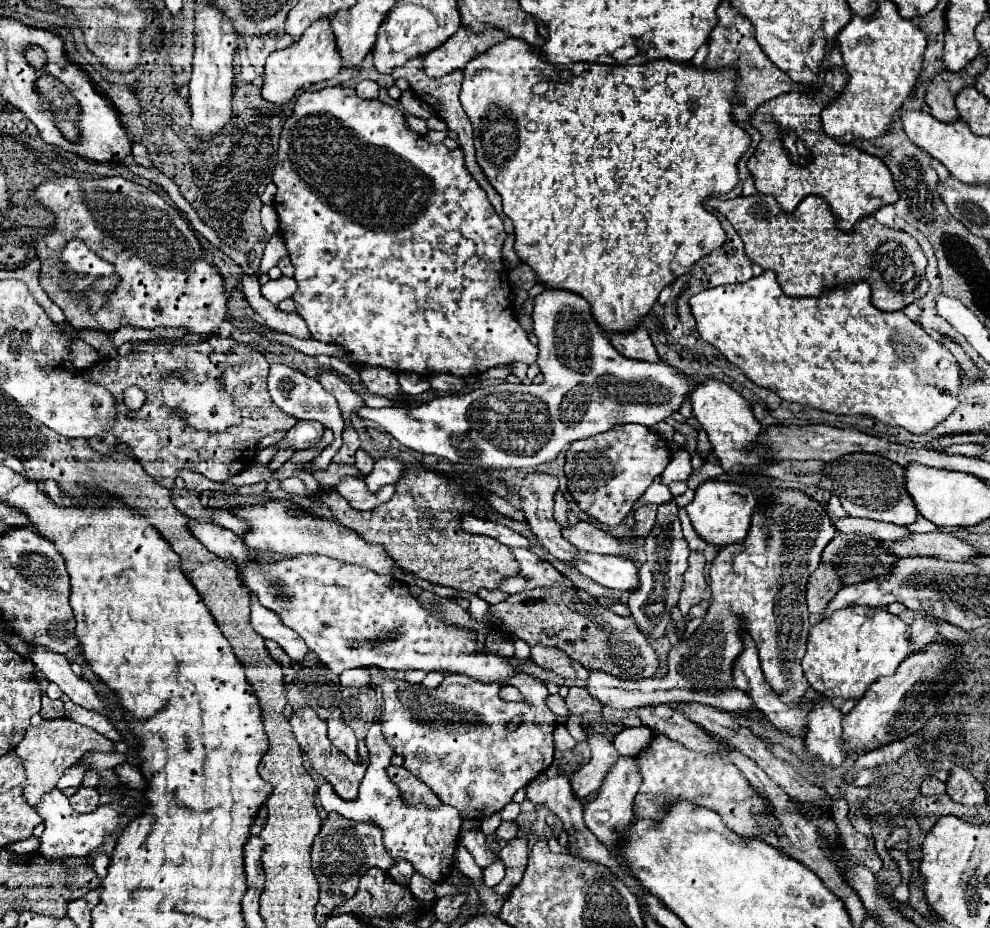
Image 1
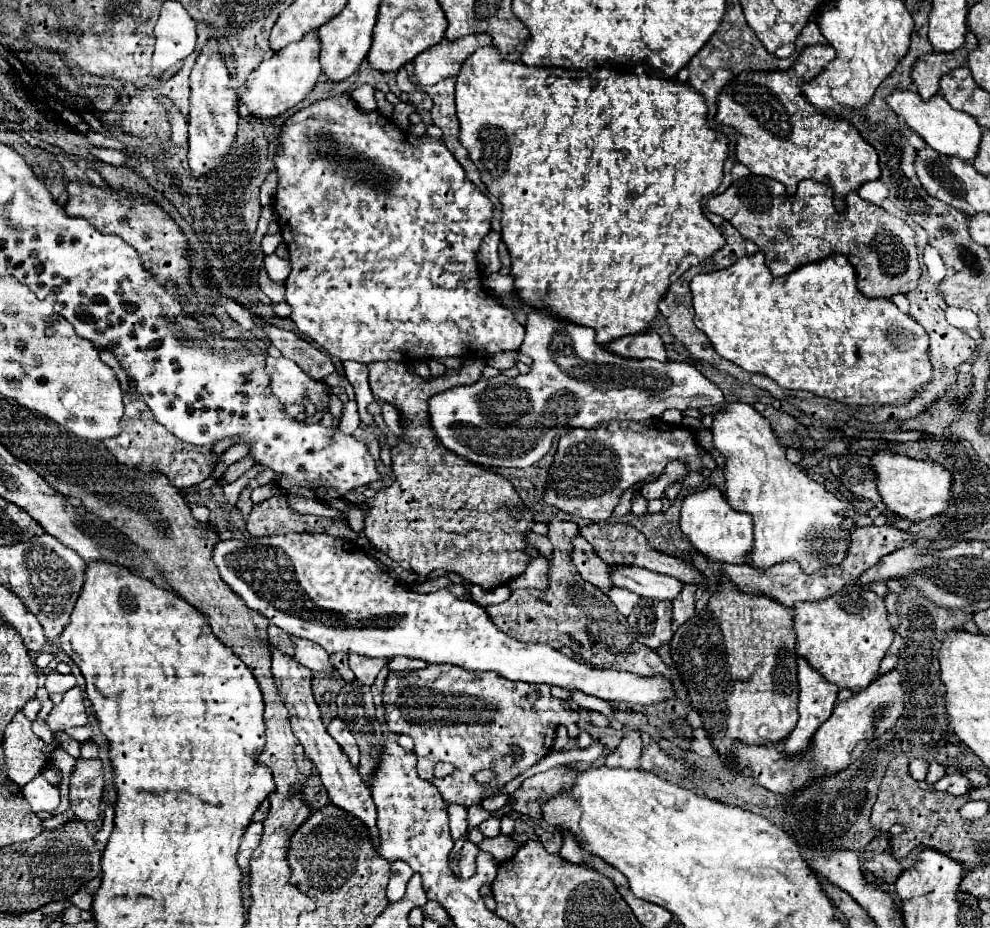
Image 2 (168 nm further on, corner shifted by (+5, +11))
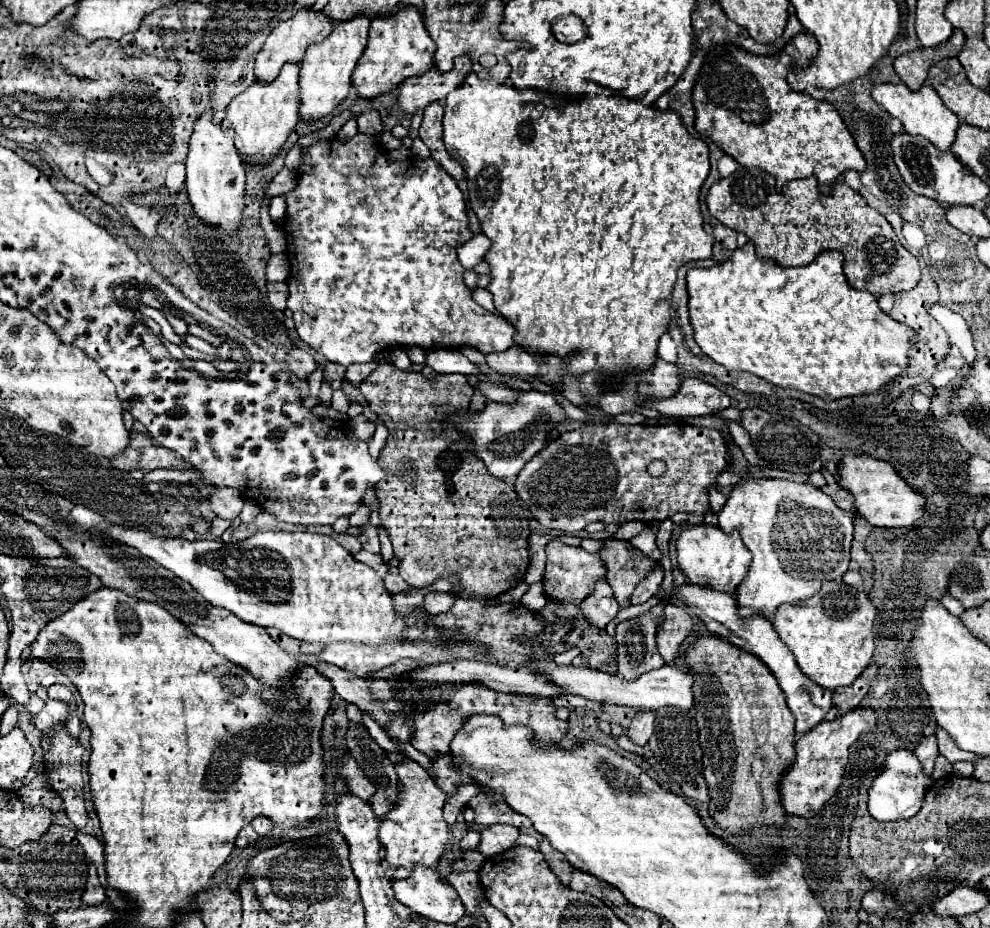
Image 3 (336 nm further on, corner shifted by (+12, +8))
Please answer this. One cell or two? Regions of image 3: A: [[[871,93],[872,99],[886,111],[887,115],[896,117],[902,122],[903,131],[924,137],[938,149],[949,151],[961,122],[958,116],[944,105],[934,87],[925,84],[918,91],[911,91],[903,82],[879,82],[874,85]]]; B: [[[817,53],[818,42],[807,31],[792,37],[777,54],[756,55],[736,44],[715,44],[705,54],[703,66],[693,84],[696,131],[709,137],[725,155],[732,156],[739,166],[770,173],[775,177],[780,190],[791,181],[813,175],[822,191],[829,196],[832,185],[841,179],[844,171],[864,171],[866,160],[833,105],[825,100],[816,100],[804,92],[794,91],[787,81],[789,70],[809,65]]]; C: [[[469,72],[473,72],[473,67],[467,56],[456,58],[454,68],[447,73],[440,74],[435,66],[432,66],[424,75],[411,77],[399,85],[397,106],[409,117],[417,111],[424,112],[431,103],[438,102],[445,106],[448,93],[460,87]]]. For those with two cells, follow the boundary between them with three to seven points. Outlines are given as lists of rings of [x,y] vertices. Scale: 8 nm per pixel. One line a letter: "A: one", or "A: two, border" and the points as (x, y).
A: one
B: one
C: one

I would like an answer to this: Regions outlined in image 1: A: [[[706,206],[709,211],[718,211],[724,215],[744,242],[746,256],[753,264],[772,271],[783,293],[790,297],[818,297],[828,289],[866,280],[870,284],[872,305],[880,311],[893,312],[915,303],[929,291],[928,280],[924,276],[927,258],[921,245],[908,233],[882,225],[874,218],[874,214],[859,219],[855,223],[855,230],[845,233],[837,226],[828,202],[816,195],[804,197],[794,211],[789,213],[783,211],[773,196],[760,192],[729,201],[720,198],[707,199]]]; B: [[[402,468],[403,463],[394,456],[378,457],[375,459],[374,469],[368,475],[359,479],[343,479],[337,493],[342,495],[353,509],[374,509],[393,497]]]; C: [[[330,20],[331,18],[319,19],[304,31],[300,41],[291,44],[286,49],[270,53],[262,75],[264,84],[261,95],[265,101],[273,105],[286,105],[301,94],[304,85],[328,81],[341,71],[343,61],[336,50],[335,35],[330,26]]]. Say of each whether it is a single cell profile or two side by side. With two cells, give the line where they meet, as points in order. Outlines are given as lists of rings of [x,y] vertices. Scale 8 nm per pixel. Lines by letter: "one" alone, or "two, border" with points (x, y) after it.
A: one
B: two, border (362, 478), (365, 486), (372, 492), (386, 484), (394, 484)
C: one

